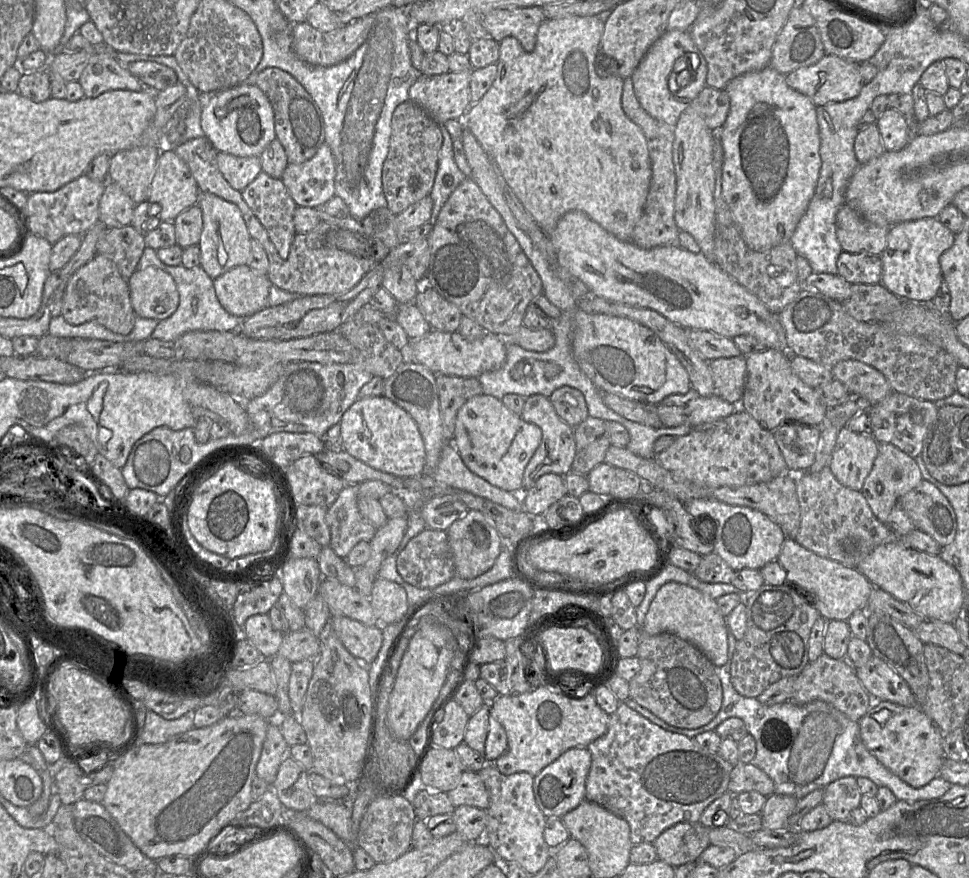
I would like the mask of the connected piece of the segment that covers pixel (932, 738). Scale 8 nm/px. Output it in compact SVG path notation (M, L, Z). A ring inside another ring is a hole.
M874 699L872 708L859 720L859 727L861 740L867 750L911 787L923 787L939 775L946 758L942 747L944 735L918 706L906 707L890 701Z

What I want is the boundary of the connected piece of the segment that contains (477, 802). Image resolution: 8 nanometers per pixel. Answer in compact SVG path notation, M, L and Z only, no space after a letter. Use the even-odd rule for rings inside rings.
M463 771L459 784L447 795L454 807L472 806L482 810L489 807L488 791L476 772Z

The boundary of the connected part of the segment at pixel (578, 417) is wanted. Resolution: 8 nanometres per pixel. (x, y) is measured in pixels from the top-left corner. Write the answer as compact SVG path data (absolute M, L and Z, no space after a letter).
M562 386L548 398L558 416L572 428L589 416L585 397L578 389Z

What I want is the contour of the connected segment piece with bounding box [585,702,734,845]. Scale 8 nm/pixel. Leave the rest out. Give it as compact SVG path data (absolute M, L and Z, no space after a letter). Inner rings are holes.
M620 702L617 710L609 715L607 732L587 748L591 754L591 768L586 778L585 800L595 802L624 819L629 824L633 845L653 844L661 833L678 823L699 823L703 811L728 792L734 768L718 752L699 746L695 738L662 729L624 702Z

